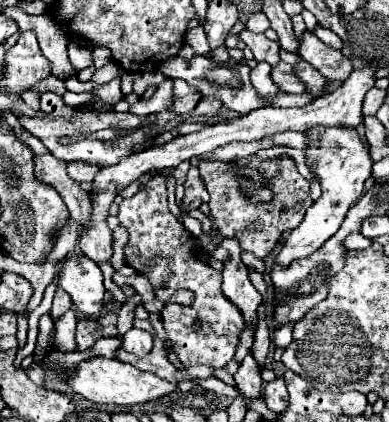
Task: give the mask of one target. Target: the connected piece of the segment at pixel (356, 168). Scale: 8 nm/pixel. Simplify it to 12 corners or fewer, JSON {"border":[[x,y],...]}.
{"border":[[351,126],[305,132],[305,164],[321,182],[273,258],[307,258],[363,194],[373,160]]}

